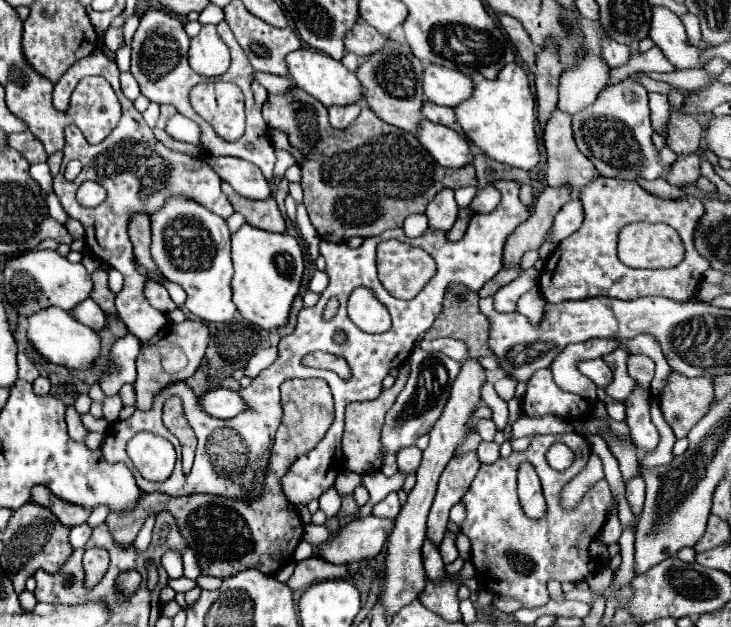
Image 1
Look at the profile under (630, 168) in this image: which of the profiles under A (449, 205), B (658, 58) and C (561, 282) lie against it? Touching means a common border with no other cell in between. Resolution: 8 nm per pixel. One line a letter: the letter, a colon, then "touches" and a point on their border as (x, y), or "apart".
A: apart
B: touches (619, 81)
C: touches (617, 178)

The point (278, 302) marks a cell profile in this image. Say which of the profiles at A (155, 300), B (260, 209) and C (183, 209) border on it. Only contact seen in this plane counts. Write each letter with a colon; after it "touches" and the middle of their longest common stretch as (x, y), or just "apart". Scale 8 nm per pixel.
A: apart
B: touches (263, 229)
C: touches (232, 277)

